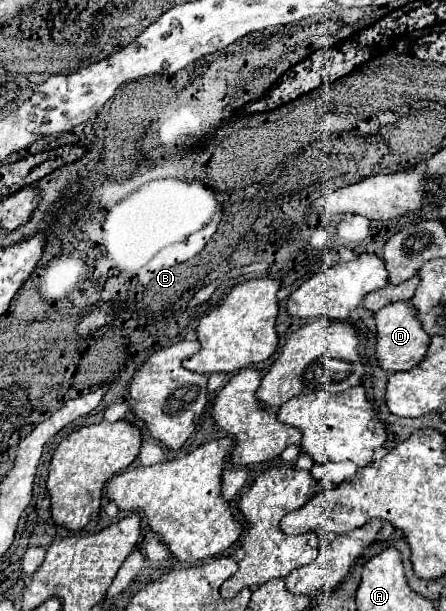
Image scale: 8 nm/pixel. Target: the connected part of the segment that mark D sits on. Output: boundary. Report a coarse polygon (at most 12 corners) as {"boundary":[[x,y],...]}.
{"boundary":[[413,306],[375,312],[375,358],[385,372],[411,370],[429,336]]}

